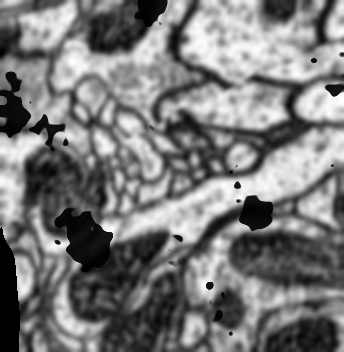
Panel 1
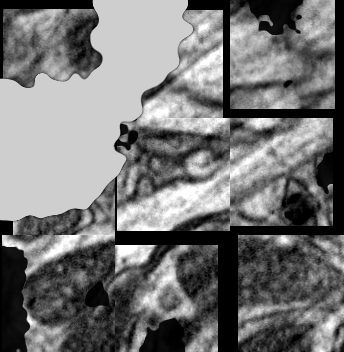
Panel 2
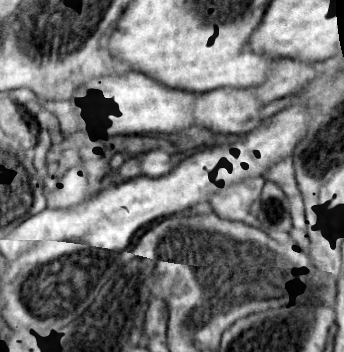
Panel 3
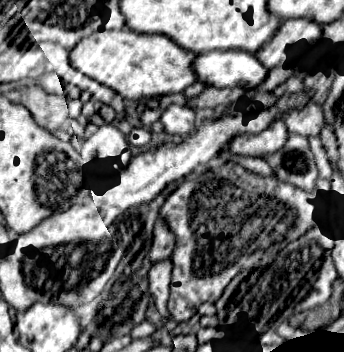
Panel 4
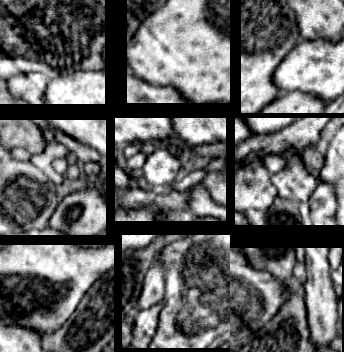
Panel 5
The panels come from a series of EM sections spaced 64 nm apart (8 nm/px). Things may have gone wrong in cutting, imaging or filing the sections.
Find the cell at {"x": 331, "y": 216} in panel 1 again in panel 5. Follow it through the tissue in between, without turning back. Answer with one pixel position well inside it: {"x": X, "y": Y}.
{"x": 250, "y": 188}

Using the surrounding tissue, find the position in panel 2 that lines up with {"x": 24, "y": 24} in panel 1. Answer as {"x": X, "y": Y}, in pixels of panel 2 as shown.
{"x": 12, "y": 28}

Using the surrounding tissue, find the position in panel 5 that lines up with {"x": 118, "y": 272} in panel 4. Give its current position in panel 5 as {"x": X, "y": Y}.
{"x": 80, "y": 309}

